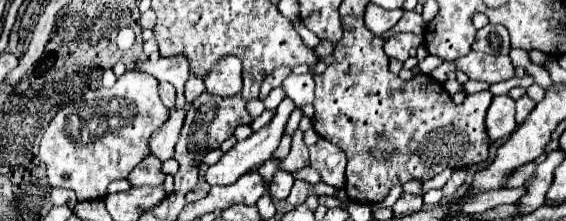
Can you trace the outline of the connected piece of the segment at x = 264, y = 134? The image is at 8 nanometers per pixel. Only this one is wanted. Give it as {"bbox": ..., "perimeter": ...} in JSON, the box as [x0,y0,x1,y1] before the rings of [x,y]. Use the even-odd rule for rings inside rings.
{"bbox":[206,98,294,186],"perimeter":[[[284,98],[284,100],[280,102],[280,106],[276,108],[276,116],[272,118],[270,124],[266,124],[264,128],[260,128],[258,132],[254,132],[250,138],[246,138],[246,140],[238,142],[236,146],[232,146],[232,148],[222,156],[222,160],[220,160],[218,164],[214,164],[214,166],[210,166],[210,168],[206,170],[206,182],[212,184],[212,186],[214,186],[214,184],[220,184],[220,186],[232,184],[232,182],[236,182],[242,174],[246,174],[246,172],[250,172],[250,170],[256,170],[256,168],[262,166],[268,158],[272,158],[274,150],[276,150],[278,144],[280,144],[284,126],[286,126],[288,116],[292,114],[292,110],[294,110],[294,102],[292,102],[290,98]]]}

